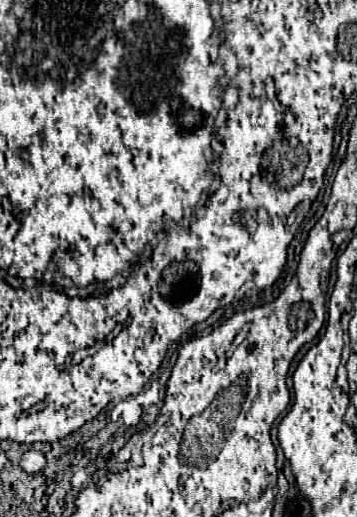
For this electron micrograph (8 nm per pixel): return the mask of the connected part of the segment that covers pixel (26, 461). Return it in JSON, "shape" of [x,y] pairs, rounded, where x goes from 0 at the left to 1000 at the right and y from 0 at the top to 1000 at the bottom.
{"shape":[[[70,872],[59,892],[53,892],[53,903],[70,911],[70,915],[109,915],[120,903],[126,903],[132,888],[115,872]]]}

